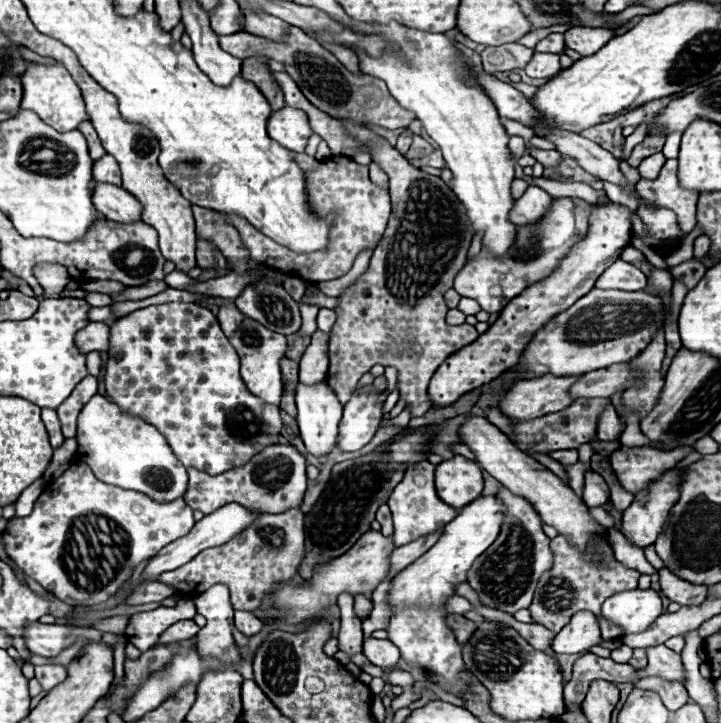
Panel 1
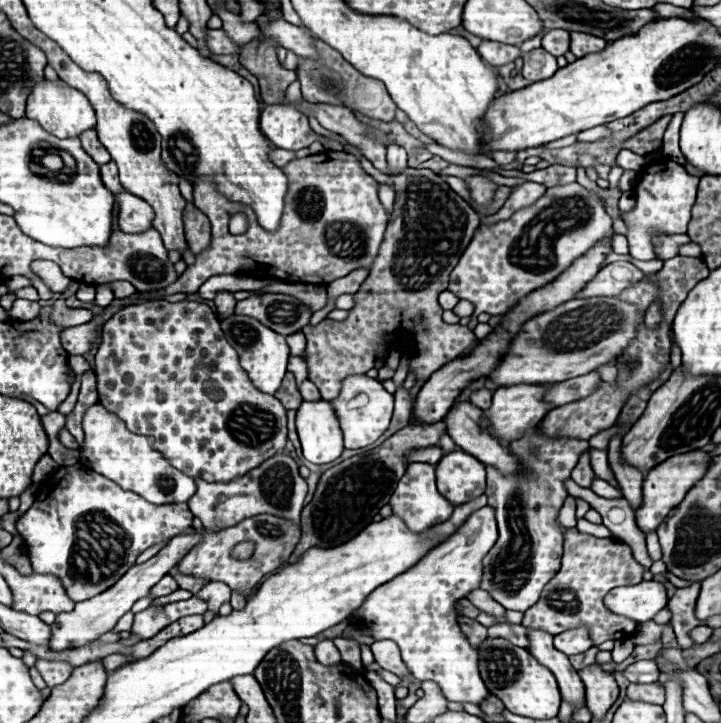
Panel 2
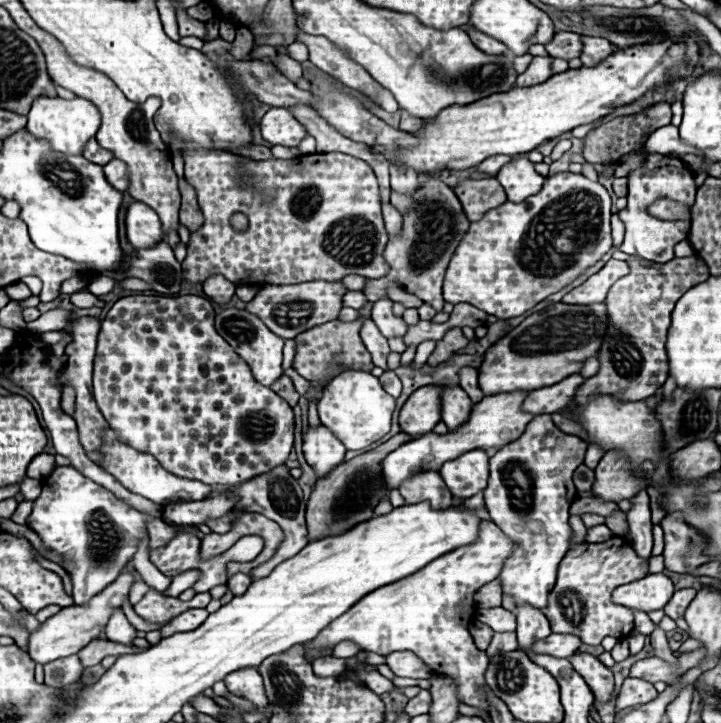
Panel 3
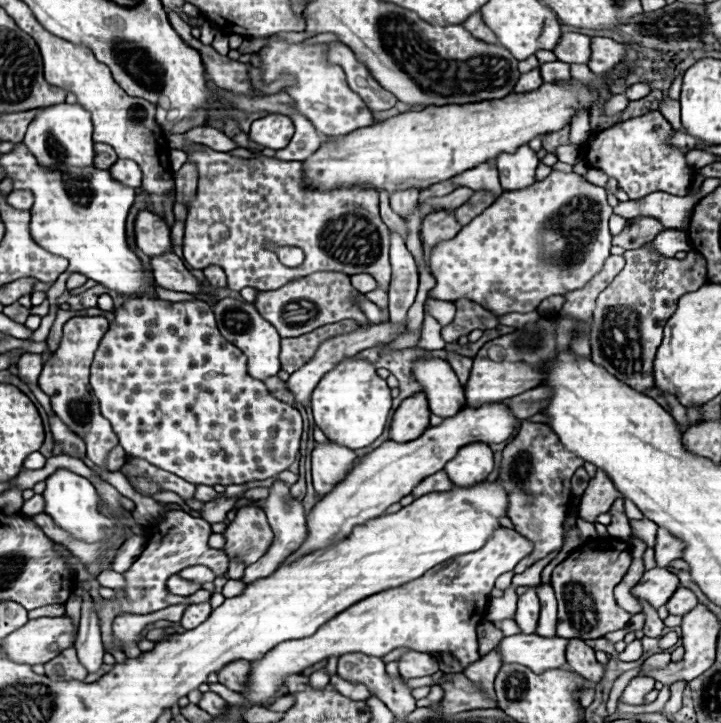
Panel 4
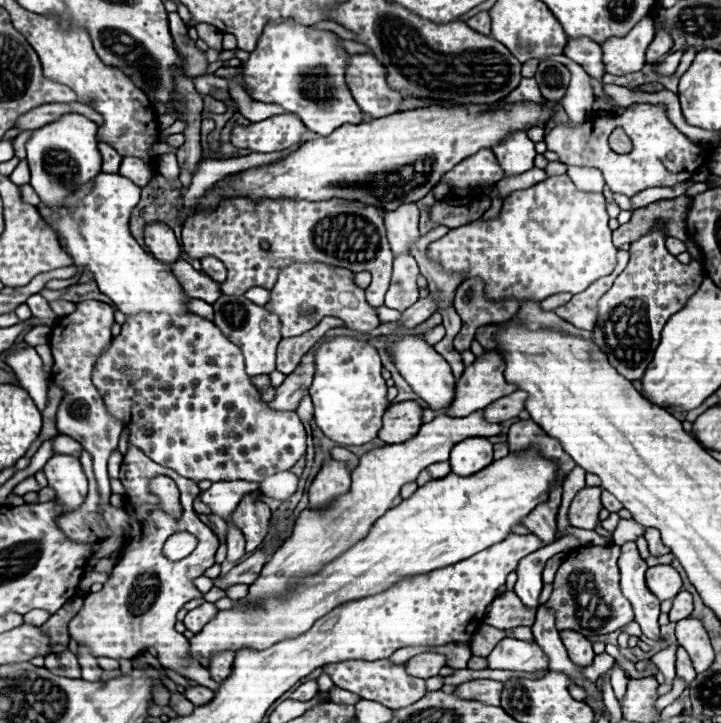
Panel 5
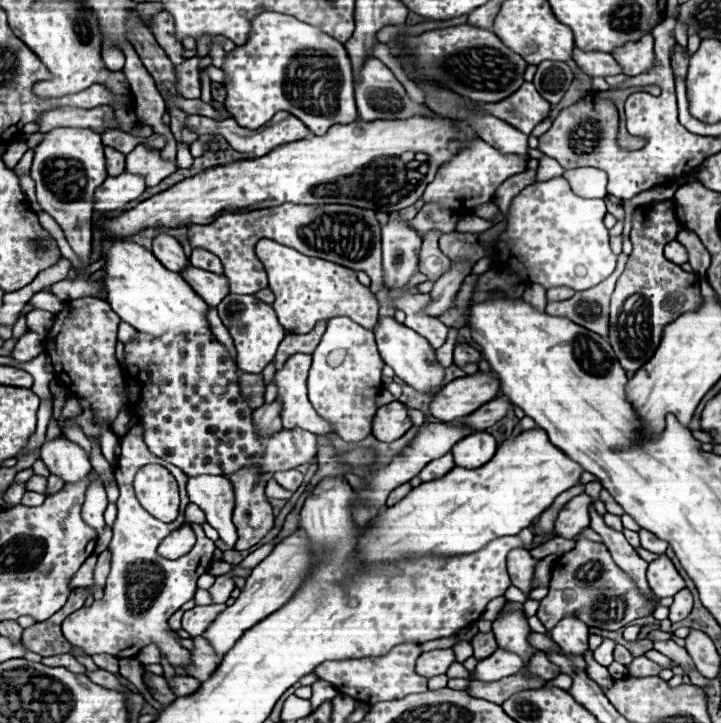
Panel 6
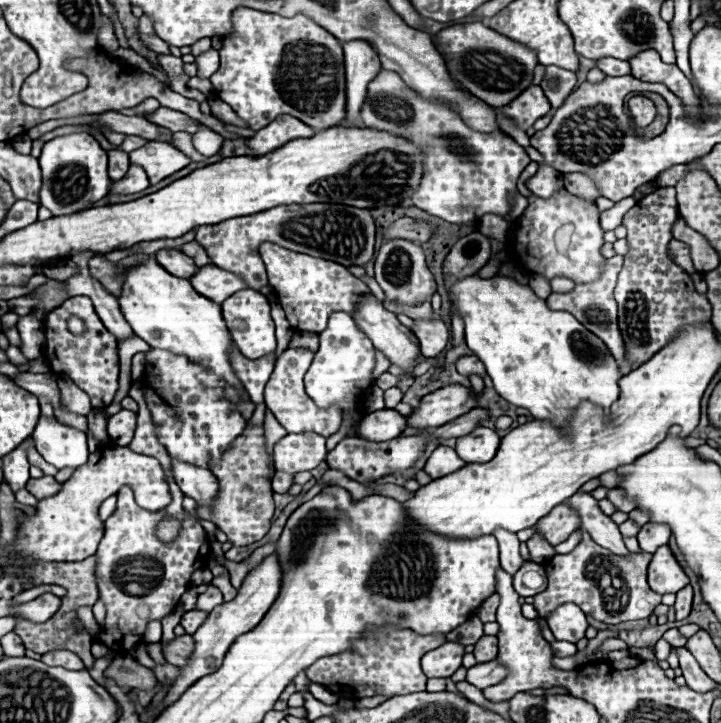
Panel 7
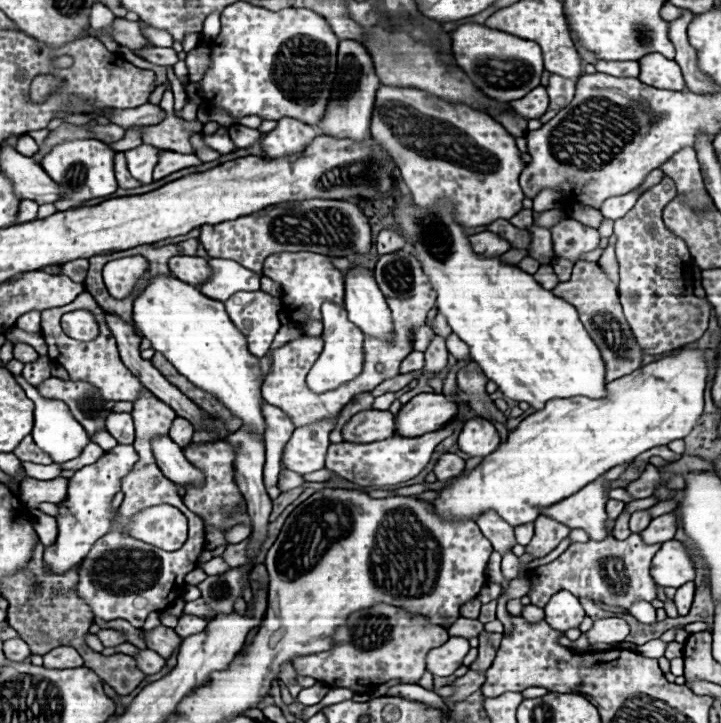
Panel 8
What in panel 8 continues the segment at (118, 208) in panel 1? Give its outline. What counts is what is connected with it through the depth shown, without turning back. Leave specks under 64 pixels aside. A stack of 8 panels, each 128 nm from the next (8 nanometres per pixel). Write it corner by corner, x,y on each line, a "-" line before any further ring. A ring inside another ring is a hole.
174,256
168,260
170,272
188,284
202,284
210,278
208,260
200,256

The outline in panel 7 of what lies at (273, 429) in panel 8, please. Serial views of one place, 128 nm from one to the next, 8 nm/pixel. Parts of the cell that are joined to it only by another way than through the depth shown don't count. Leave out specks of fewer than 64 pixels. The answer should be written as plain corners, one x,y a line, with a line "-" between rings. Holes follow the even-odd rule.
232,346
228,356
230,356
230,364
232,364
238,380
248,390
252,402
262,404
262,390
274,370
274,354
260,358
260,360
248,360
238,352
236,346

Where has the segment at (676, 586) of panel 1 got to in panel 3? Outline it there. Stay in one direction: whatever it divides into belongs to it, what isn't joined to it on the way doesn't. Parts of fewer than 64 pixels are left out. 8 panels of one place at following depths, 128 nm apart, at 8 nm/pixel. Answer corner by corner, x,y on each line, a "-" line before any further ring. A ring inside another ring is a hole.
682,588
682,590
676,590
674,596
670,598
670,602
664,606
666,616
670,616
672,620
682,618
684,612
686,612
686,608
688,608
688,604
694,600
694,596
696,596
696,590
694,590
694,588

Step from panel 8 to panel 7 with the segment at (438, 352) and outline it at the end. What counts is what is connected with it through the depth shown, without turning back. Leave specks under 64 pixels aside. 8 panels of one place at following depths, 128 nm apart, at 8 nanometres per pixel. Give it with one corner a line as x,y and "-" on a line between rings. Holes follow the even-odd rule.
430,318
430,320
414,320
414,334
420,340
422,356
434,358
436,354
446,350
448,344
448,328
442,320

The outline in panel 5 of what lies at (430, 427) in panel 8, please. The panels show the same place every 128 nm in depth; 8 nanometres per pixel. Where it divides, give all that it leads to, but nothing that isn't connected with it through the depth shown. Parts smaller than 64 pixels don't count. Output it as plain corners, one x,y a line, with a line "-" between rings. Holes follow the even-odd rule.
496,350
484,352
464,370
456,382
456,398
444,412
448,416
468,416
512,392
516,392
516,384
508,384
504,378
504,356

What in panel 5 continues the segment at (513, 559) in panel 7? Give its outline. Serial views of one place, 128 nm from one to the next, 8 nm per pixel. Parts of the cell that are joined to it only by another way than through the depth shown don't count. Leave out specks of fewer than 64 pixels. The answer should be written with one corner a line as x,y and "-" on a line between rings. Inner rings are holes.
564,536
562,540
558,540
550,546
544,546
544,548
540,548
540,550
536,550
536,552
532,552
526,558
520,560
520,564
516,568
518,580
516,580
514,592
518,594
518,598
522,600
522,604
526,608
530,608
530,610
538,608
538,596
540,596
540,590
542,590
540,572
544,570
546,560
552,558
554,554
558,554
558,552
570,552
578,546
580,546
580,542
574,536

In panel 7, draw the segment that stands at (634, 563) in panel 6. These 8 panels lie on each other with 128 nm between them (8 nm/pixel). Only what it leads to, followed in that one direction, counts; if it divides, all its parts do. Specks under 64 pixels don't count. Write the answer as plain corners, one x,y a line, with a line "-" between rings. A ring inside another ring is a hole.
574,494
570,498
570,506
580,514
582,528
592,536
596,544
602,548
608,548
610,552
618,556
628,556
628,548
624,546
624,540
618,532
618,526
598,508
598,500
594,500
590,494

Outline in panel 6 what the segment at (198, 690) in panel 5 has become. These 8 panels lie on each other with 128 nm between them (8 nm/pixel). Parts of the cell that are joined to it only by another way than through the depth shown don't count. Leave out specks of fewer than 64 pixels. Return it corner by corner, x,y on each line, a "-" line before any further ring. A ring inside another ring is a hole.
174,676
174,680
170,680
170,688
176,696
190,696
200,688
200,682
192,676

